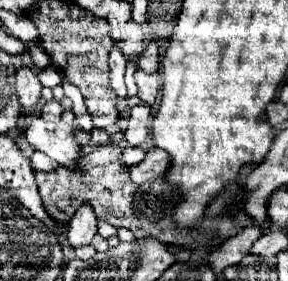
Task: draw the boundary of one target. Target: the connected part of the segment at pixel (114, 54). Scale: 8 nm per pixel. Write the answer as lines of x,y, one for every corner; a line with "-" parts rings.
111,48
111,56
109,56
109,68
111,68
111,86
115,90
117,96
127,96
127,88
123,82
125,76
125,54
119,48

